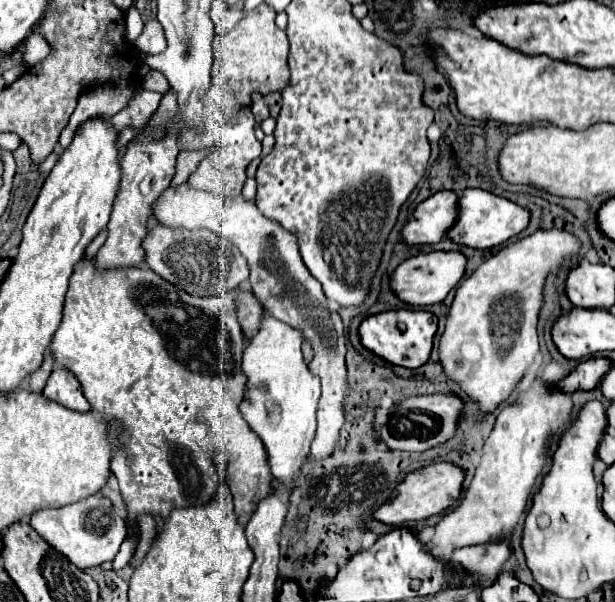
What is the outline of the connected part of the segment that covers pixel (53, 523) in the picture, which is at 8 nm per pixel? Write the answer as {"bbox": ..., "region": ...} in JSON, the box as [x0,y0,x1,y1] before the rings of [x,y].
{"bbox":[30,494,126,570],"region":[[[98,494],[80,500],[76,504],[68,504],[56,510],[42,510],[30,518],[30,524],[36,532],[40,532],[54,548],[58,548],[72,564],[86,570],[92,566],[100,566],[106,560],[114,560],[120,550],[120,544],[126,538],[126,522],[112,510],[110,500],[100,498]]]}

